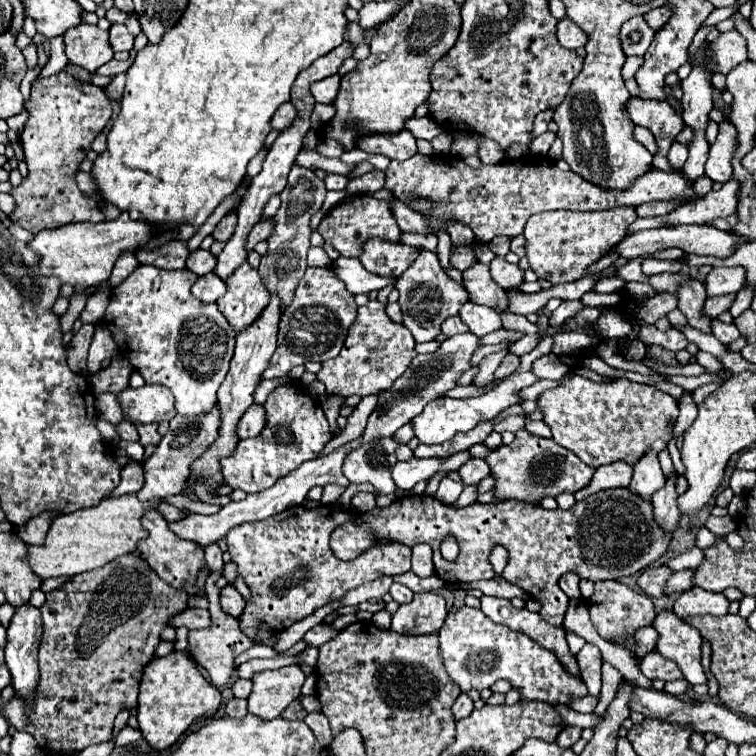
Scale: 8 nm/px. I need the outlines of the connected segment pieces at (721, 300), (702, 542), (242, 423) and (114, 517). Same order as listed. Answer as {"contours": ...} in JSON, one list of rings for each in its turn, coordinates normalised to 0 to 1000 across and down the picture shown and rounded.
{"contours":[[[[951,390],[951,393],[940,393],[935,396],[935,401],[930,403],[930,414],[935,414],[940,422],[946,422],[951,414],[962,411],[972,398],[972,390]]],[[[927,697],[927,700],[922,702],[922,710],[919,710],[919,724],[933,726],[933,724],[938,724],[938,721],[943,721],[943,718],[946,718],[946,708],[943,708],[935,697]]],[[[332,536],[327,541],[327,546],[316,554],[313,575],[316,575],[316,581],[337,578],[337,575],[343,575],[343,570],[348,565],[351,565],[351,544],[348,544],[348,536]]],[[[179,652],[173,655],[160,655],[160,657],[144,657],[139,663],[134,663],[128,671],[118,671],[118,673],[107,673],[91,681],[78,681],[75,687],[70,687],[60,721],[38,724],[38,747],[41,753],[54,763],[54,766],[65,766],[65,763],[81,763],[81,761],[102,761],[102,758],[112,758],[120,753],[131,753],[139,745],[176,731],[181,726],[181,718],[187,713],[194,710],[194,702],[187,697],[187,684],[194,673],[208,673],[210,665],[224,665],[234,673],[245,673],[247,679],[284,679],[290,676],[290,671],[284,668],[271,668],[266,663],[250,663],[242,655],[229,655],[221,660],[205,660],[200,665],[189,665],[181,660]]]]}

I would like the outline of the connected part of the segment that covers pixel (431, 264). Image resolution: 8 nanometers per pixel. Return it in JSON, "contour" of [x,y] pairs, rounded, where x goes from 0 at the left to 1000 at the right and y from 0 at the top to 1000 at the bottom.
{"contour":[[[557,332],[549,348],[530,364],[525,366],[522,380],[528,382],[528,403],[533,411],[533,430],[546,440],[549,454],[562,454],[573,451],[578,443],[583,443],[583,427],[607,414],[607,406],[618,401],[618,385],[610,374],[599,372],[581,351],[578,337],[570,332]]]}

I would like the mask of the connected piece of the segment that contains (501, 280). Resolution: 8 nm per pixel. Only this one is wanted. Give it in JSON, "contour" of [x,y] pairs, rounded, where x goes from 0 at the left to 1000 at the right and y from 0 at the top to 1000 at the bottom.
{"contour":[[[655,340],[649,345],[649,366],[655,374],[660,374],[665,382],[676,382],[676,380],[687,380],[694,366],[692,366],[692,356],[687,351],[676,351],[671,348],[665,340]]]}

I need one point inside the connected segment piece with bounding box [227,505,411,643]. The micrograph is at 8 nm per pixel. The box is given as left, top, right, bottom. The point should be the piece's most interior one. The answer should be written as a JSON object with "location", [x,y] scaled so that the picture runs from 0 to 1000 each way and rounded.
{"location":[378,742]}

